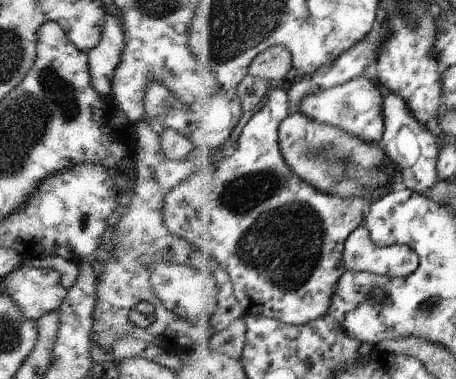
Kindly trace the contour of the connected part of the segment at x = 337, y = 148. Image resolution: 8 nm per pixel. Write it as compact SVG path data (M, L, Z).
M301 112L291 114L283 122L280 126L280 135L283 154L287 162L293 167L293 170L307 182L326 193L339 195L343 198L367 197L377 202L377 200L385 196L388 186L392 183L390 173L386 172L386 168L393 163L393 160L389 158L383 144L363 141L362 138L349 134L341 127L316 121L314 118Z

